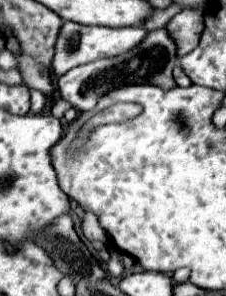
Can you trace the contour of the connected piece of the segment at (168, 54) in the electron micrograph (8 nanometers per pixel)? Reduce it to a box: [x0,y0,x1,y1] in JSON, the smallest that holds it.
[57,29,177,111]

